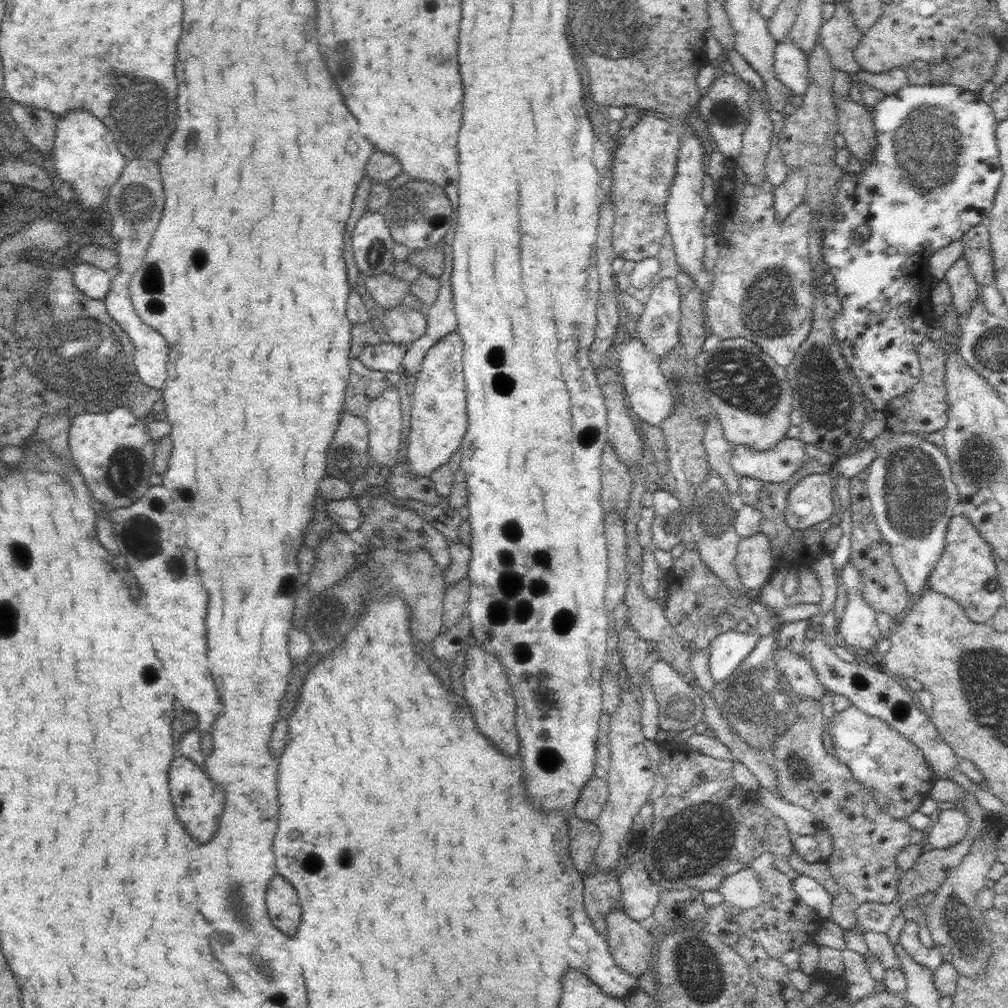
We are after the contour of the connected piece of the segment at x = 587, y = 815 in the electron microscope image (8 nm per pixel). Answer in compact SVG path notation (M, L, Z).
M593 774L593 778L585 784L585 788L581 790L579 798L575 800L573 814L577 818L597 822L603 806L607 804L607 798L609 798L609 786L607 786L607 782L601 780L601 778L597 778Z

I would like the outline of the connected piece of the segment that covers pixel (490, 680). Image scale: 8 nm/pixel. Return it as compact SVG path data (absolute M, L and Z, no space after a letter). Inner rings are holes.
M469 642L465 646L465 670L463 670L463 692L465 700L471 708L471 716L475 720L475 726L479 732L505 756L517 754L517 730L515 730L515 700L513 690L507 682L507 676L503 672L501 662L493 656L483 652L479 644Z

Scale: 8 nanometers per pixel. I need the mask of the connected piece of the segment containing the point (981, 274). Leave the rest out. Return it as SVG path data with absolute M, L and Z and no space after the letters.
M985 218L981 224L969 228L969 232L961 238L963 258L967 260L969 274L977 286L985 288L993 284L993 254L989 242L989 220Z

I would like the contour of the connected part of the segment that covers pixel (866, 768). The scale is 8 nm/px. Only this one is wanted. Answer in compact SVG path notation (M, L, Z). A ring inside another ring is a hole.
M849 706L843 712L835 712L835 716L827 720L825 728L833 738L837 760L851 770L857 782L871 788L875 802L889 816L905 820L929 796L935 774L925 764L923 752L915 744L911 744L911 740L893 730L885 720L869 716L857 706Z

